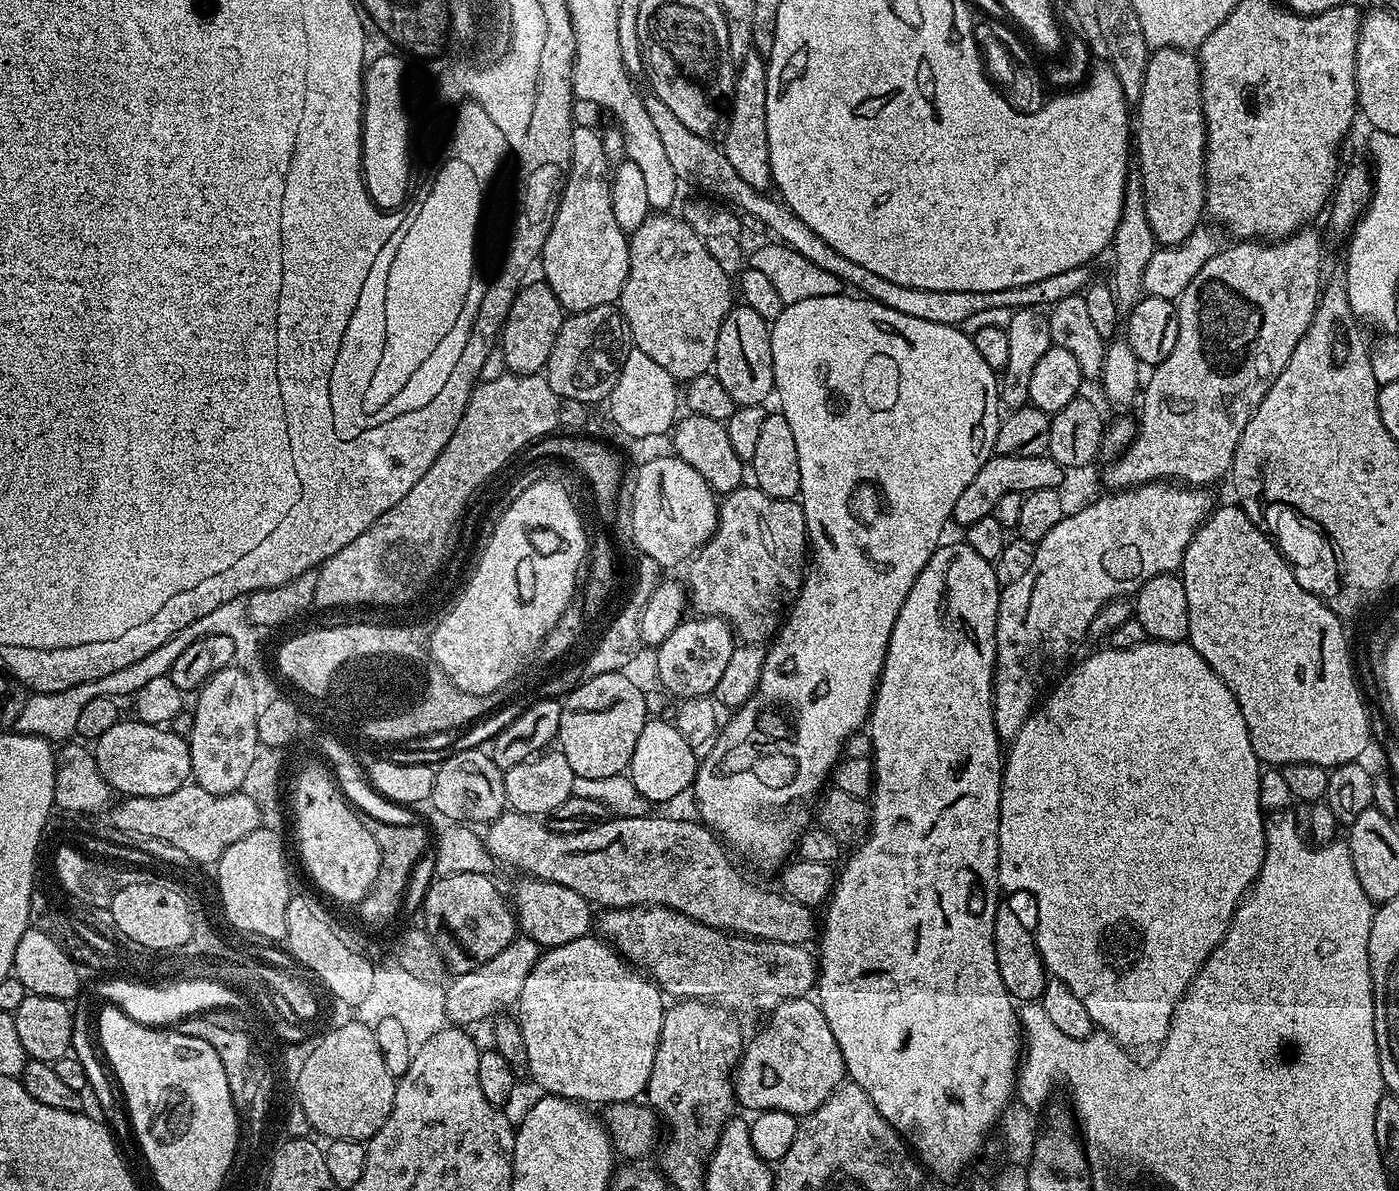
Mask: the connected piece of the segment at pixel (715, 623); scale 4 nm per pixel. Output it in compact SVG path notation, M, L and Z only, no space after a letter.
M717 616L692 619L696 620L681 620L679 626L656 649L660 687L669 697L680 696L681 701L711 697L738 645L737 637L725 620Z

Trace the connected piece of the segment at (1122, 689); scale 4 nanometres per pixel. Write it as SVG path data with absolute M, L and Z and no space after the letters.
M1149 639L1138 646L1129 648L1109 648L1101 647L1101 652L1096 652L1093 656L1088 656L1080 665L1069 667L1063 673L1062 679L1043 697L1042 703L1026 718L1022 730L1007 745L1006 759L1002 764L1002 779L1000 781L1000 821L998 822L998 842L1000 843L1000 865L998 874L1000 875L1000 887L1005 893L1008 892L1029 892L1036 899L1036 924L1034 923L1034 935L1036 945L1040 951L1040 956L1044 960L1044 967L1055 979L1066 982L1070 990L1074 990L1075 996L1086 1006L1086 1014L1090 1014L1093 1025L1099 1031L1105 1032L1107 1036L1112 1036L1126 1050L1132 1048L1148 1048L1159 1046L1164 1043L1168 1036L1168 1031L1172 1025L1172 1015L1178 1006L1178 1002L1184 997L1193 978L1202 970L1206 958L1222 942L1222 938L1228 933L1228 927L1232 924L1232 919L1236 913L1236 908L1241 900L1248 895L1248 889L1252 887L1256 880L1256 875L1260 872L1260 867L1266 854L1266 838L1264 837L1264 825L1266 823L1265 813L1260 813L1260 768L1262 762L1254 754L1254 746L1250 744L1250 734L1246 730L1246 718L1242 718L1242 710L1230 694L1226 682L1210 670L1206 658L1194 650L1194 646L1183 640L1178 642L1162 642L1161 640Z

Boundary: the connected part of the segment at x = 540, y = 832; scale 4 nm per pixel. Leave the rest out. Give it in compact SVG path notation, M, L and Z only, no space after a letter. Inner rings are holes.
M511 810L504 811L497 820L487 825L486 831L483 833L482 839L488 855L493 861L501 860L504 864L509 864L512 868L521 868L523 875L528 878L538 880L550 880L553 884L561 884L570 890L578 890L578 894L582 894L593 905L609 908L638 908L641 906L659 906L661 908L672 908L675 912L686 914L690 918L694 918L698 923L705 924L711 928L719 928L721 932L729 934L743 934L751 936L757 940L777 940L778 942L786 942L787 944L803 944L809 943L808 939L815 937L818 932L818 920L814 917L813 909L807 908L804 904L799 904L793 900L785 898L779 891L767 892L764 888L759 888L756 884L747 884L744 876L738 869L732 865L732 860L727 856L725 845L714 835L711 828L703 823L692 820L675 820L672 816L655 816L649 814L642 817L619 816L608 818L603 822L593 824L591 828L584 829L578 833L558 833L553 832L547 823L541 822L534 816L523 816L521 812L513 812Z

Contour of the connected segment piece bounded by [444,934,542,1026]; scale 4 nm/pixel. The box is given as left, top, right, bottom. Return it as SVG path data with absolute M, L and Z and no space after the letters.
M517 935L515 940L502 950L490 962L473 968L471 972L462 972L455 977L452 985L445 987L445 1014L456 1026L469 1026L479 1021L487 1021L494 1012L500 1012L517 1003L522 994L522 986L526 986L526 978L530 970L538 962L541 947L526 935Z

